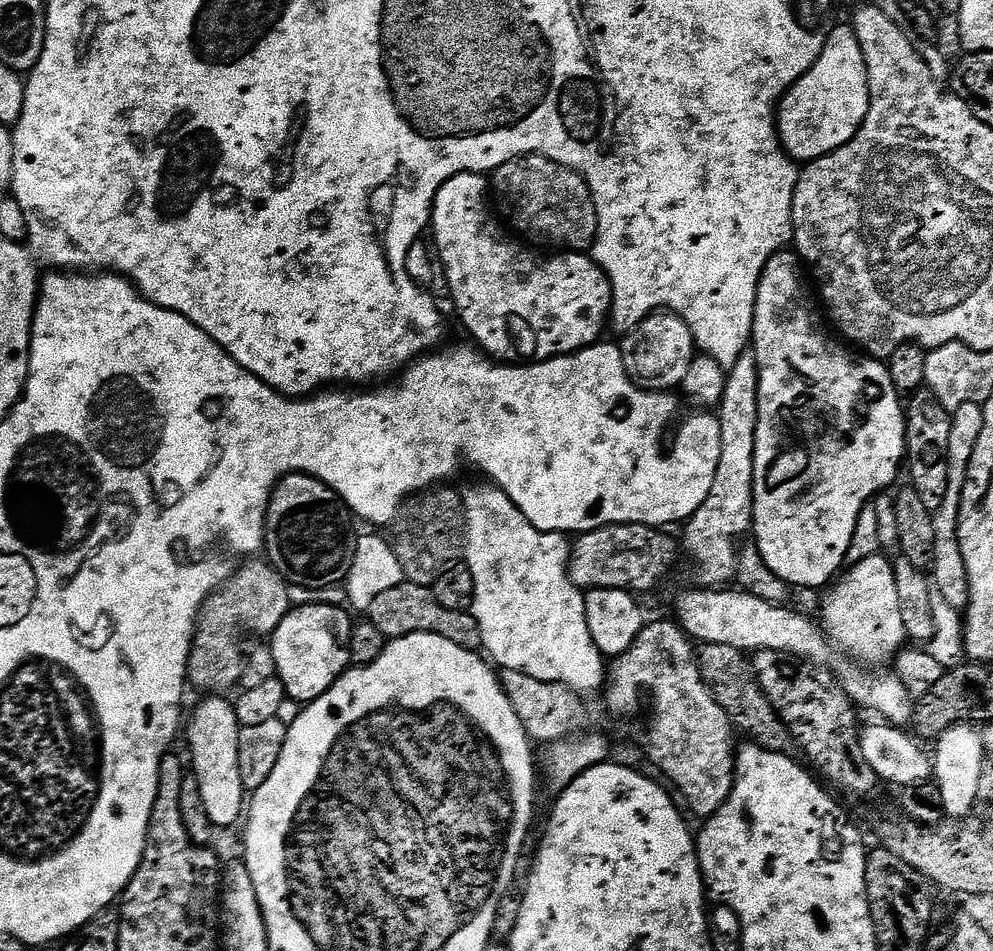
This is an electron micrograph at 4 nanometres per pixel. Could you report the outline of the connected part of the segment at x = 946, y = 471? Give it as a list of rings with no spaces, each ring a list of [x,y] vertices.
[[[927,390],[917,391],[911,400],[912,405],[909,403],[906,408],[906,431],[908,434],[906,460],[909,465],[912,463],[911,483],[924,498],[924,503],[929,510],[936,514],[945,504],[945,498],[951,486],[949,460],[953,413],[948,412],[946,406],[936,400],[936,395]]]

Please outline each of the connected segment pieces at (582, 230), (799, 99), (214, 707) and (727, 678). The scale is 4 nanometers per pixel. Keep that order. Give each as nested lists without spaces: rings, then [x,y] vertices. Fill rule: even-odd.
[[[533,154],[506,162],[491,173],[490,184],[500,195],[503,215],[512,219],[511,227],[553,244],[556,250],[584,252],[591,249],[600,234],[600,215],[596,213],[596,199],[588,181],[573,168],[567,168],[548,156]]]
[[[851,26],[836,28],[832,33],[827,33],[818,62],[814,62],[814,66],[810,66],[808,73],[785,92],[784,99],[778,105],[778,127],[784,151],[797,162],[811,162],[829,156],[834,150],[846,146],[846,142],[850,142],[857,136],[871,105],[868,63],[856,37],[856,29]]]
[[[208,694],[204,701],[196,708],[192,721],[187,721],[188,744],[192,747],[192,764],[196,767],[196,780],[198,786],[244,786],[242,782],[242,770],[240,769],[240,729],[242,727],[235,703],[231,699],[220,694]]]
[[[705,644],[698,648],[700,672],[704,681],[708,683],[716,701],[737,721],[744,723],[744,728],[749,732],[751,739],[770,748],[775,752],[791,753],[794,748],[794,737],[791,730],[784,724],[784,719],[776,712],[776,707],[764,692],[760,684],[760,677],[756,675],[756,665],[753,657],[745,649],[735,648],[729,644]],[[740,719],[740,720],[739,720]]]

